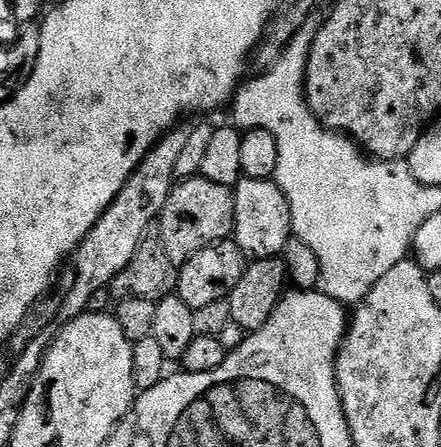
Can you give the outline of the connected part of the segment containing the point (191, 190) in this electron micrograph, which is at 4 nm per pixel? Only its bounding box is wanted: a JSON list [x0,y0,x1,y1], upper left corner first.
[158,176,233,267]

